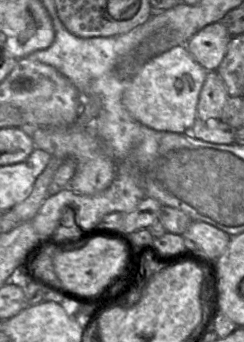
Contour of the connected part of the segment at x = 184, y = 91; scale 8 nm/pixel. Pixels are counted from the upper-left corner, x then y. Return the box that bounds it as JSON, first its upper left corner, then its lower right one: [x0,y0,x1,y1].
[122,45,207,134]

